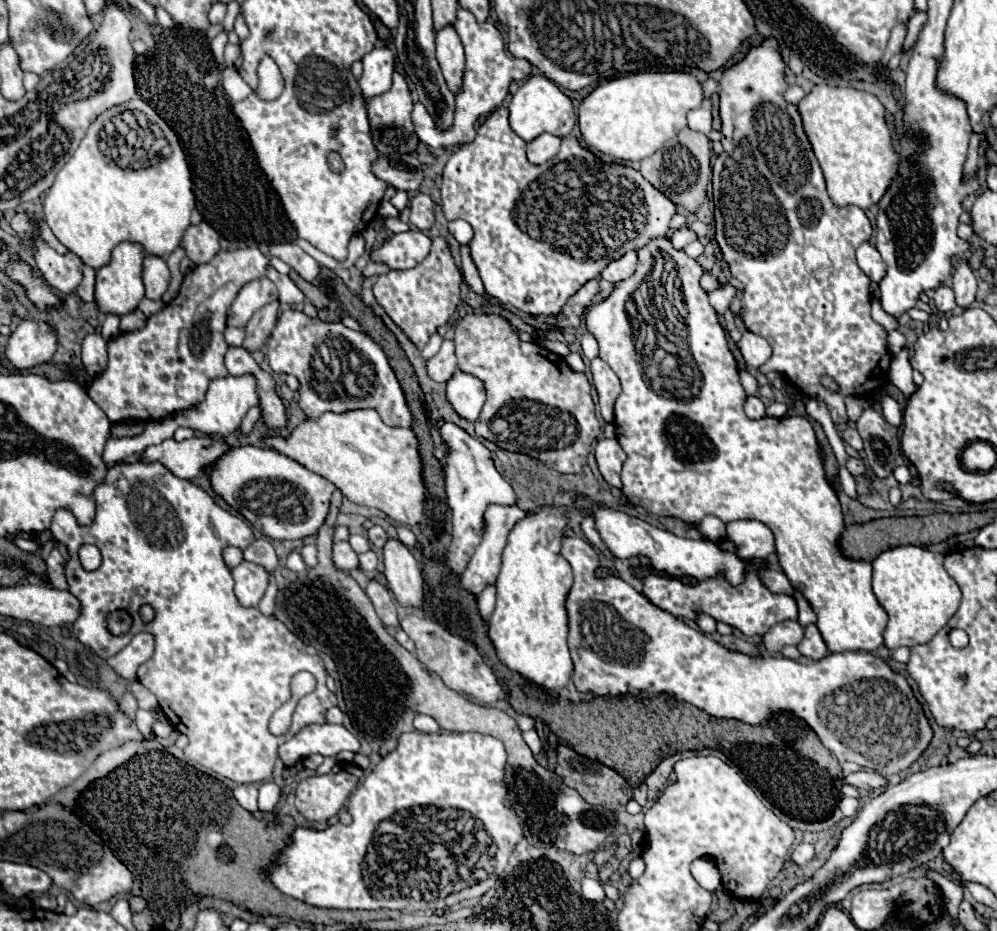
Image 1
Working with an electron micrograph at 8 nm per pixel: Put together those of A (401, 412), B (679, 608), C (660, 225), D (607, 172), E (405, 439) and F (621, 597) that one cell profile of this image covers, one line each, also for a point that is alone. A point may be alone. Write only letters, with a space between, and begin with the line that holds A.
A
B
C D
E
F

